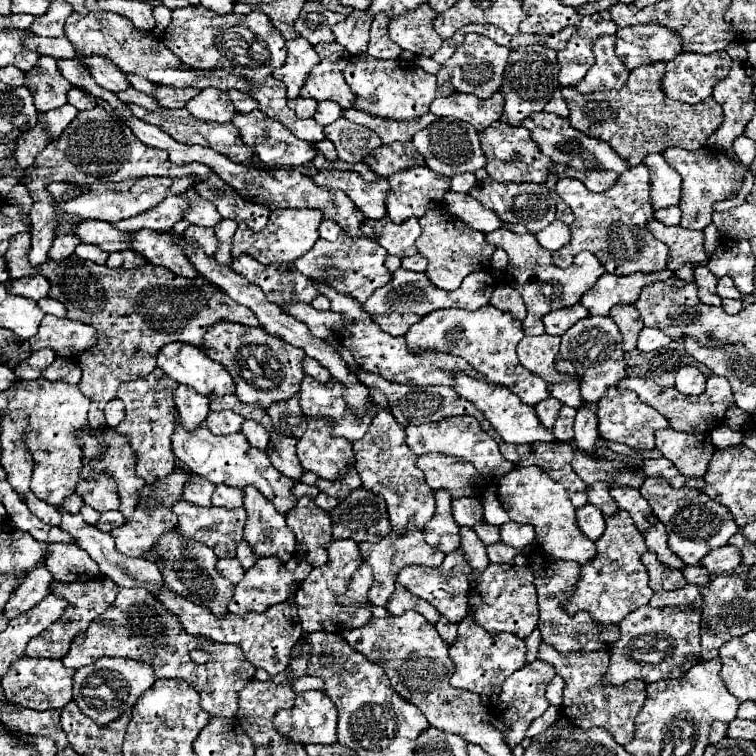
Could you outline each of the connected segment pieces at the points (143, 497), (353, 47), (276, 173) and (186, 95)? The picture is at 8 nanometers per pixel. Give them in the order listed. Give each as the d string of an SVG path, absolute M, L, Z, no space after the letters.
M176 468L172 470L172 474L168 474L168 478L164 478L164 482L160 482L160 486L156 486L156 490L152 490L152 486L144 484L144 488L140 490L140 500L138 506L134 510L132 516L126 518L126 524L112 530L112 536L116 540L116 548L122 554L140 558L144 552L148 552L152 548L152 544L170 528L176 526L176 514L172 514L172 504L176 504L176 498L182 498L184 486L190 482L190 472L184 468Z
M352 10L344 22L338 22L332 32L334 40L342 44L350 54L364 54L370 42L370 24L374 18L368 18L368 10Z
M74 58L74 60L60 60L58 62L58 70L60 74L72 82L76 88L82 88L84 92L88 92L90 96L94 98L100 98L104 100L106 104L112 106L114 110L114 116L120 118L126 126L130 126L130 130L134 132L134 136L144 142L146 146L152 146L152 148L162 148L170 154L170 160L178 166L182 164L190 164L190 162L200 162L200 164L206 164L208 168L212 168L228 186L232 186L236 192L240 192L242 198L250 200L250 202L256 202L256 204L264 204L268 206L270 210L276 210L276 208L318 208L322 210L324 218L328 220L334 220L342 230L344 234L348 234L350 238L360 238L360 236L366 236L360 228L362 224L366 222L364 214L360 214L360 210L356 210L354 202L350 202L350 198L340 192L340 190L332 190L332 188L324 188L324 186L316 186L312 182L312 178L300 174L298 170L290 170L290 168L256 168L252 164L236 164L232 160L228 160L226 156L222 154L216 154L214 150L206 148L206 146L190 146L190 144L180 144L176 142L174 138L170 138L168 134L164 134L158 126L152 126L148 122L142 122L138 118L132 116L132 112L126 108L124 102L118 100L116 94L108 94L108 90L100 90L100 86L96 86L96 82L92 82L92 76L88 74L88 70L84 70L84 66Z
M156 86L152 96L160 102L162 108L184 108L190 98L200 94L198 88L172 88L172 86Z

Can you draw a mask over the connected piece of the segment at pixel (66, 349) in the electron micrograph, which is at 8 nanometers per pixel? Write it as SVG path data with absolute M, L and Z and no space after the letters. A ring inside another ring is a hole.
M46 314L40 330L30 340L32 350L38 348L52 348L58 356L78 360L78 356L96 344L96 330L88 324L74 322L68 318L52 318L52 314Z

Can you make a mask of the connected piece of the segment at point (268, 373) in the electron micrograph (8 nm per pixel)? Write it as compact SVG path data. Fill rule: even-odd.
M216 322L216 326L208 328L204 334L206 356L220 362L236 382L236 396L244 404L256 404L260 408L268 408L274 402L288 400L300 390L300 382L304 378L302 358L304 350L296 350L296 346L288 346L288 342L266 334L264 328L250 328L234 322Z

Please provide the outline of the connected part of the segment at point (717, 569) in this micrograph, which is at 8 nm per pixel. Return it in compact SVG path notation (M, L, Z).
M730 544L724 548L716 548L702 558L702 566L710 574L728 574L734 568L738 568L740 562L742 562L742 554Z

